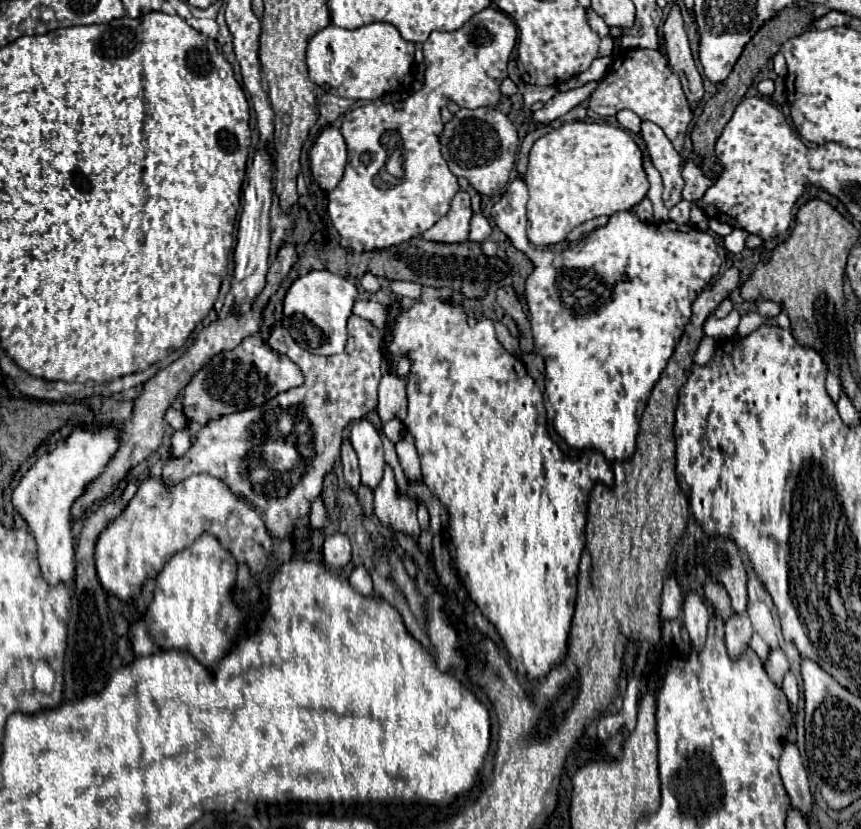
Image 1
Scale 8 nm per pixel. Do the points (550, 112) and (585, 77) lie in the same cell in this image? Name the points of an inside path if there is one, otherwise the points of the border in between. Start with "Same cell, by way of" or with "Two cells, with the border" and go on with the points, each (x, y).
Two cells, with the border (558, 93), (569, 92), (570, 90), (581, 88), (582, 86), (589, 84), (590, 82), (599, 81)

